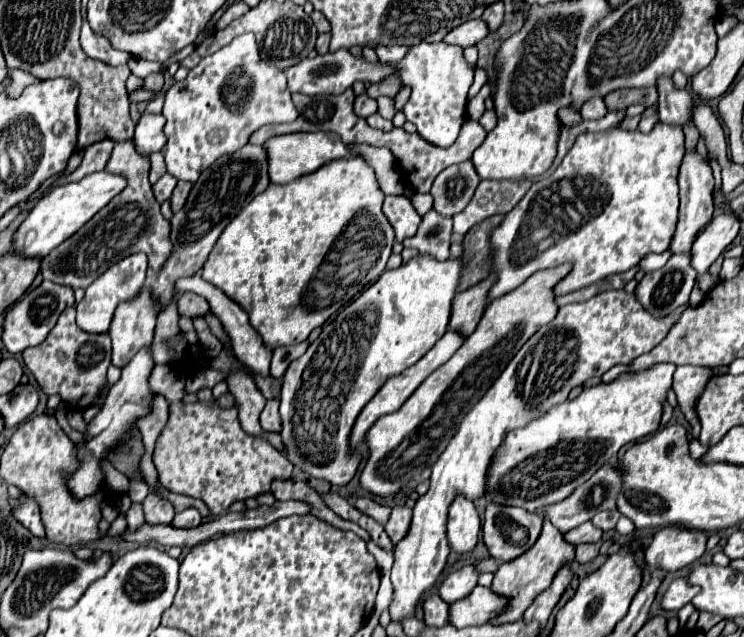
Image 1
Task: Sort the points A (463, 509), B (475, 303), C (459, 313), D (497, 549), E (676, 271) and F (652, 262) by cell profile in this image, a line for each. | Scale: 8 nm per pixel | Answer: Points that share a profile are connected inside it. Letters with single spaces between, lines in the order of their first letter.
A
B C
D
E
F

